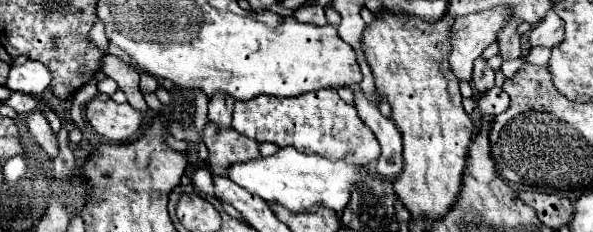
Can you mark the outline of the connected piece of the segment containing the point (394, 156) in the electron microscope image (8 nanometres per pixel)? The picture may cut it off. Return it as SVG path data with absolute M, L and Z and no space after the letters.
M352 85L356 93L356 109L360 119L370 127L370 131L376 135L380 143L380 159L376 163L376 171L384 177L396 179L402 173L404 161L402 161L402 135L398 133L396 125L388 119L382 117L378 111L378 103L370 103L362 91L360 85Z

